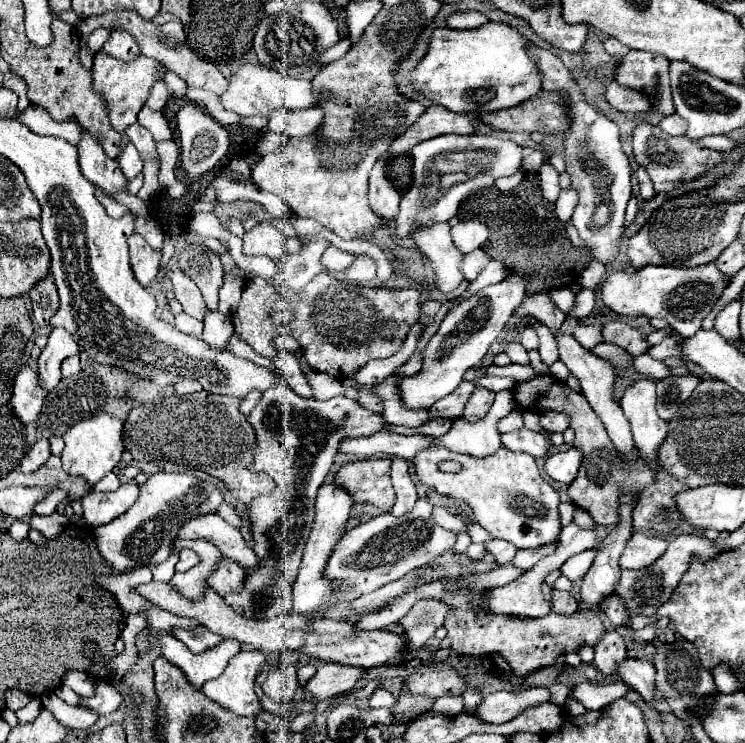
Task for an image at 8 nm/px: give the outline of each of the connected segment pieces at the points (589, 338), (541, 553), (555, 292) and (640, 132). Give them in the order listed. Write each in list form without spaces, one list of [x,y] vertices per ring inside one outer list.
[[[578,325],[574,329],[574,339],[586,347],[586,349],[592,349],[596,343],[602,341],[602,325]]]
[[[548,545],[544,549],[524,549],[524,551],[518,551],[516,557],[512,559],[512,565],[518,567],[522,573],[526,573],[528,569],[532,569],[540,559],[552,555],[556,549],[556,545]]]
[[[552,289],[550,297],[554,304],[556,299],[557,306],[561,307],[563,311],[569,311],[574,304],[576,295],[570,289]]]
[[[642,121],[634,127],[632,147],[634,147],[636,163],[646,167],[646,171],[654,183],[656,193],[670,191],[678,185],[678,181],[690,181],[690,179],[702,175],[704,171],[708,171],[710,167],[714,167],[716,163],[720,163],[720,155],[716,151],[702,149],[686,137],[672,137],[672,135],[664,133],[658,125],[652,125],[646,121]]]

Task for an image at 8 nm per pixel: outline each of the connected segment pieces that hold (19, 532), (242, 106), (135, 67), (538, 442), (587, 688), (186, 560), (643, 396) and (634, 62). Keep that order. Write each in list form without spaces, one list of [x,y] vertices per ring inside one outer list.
[[[14,521],[12,525],[10,525],[10,529],[8,529],[8,533],[16,539],[16,541],[22,541],[22,539],[26,539],[28,537],[28,523],[26,521]]]
[[[254,63],[242,65],[232,75],[228,91],[220,97],[222,105],[228,111],[234,111],[242,117],[250,117],[250,115],[258,115],[258,113],[268,117],[278,107],[284,107],[288,111],[302,111],[302,109],[310,109],[310,107],[320,107],[328,99],[334,99],[334,95],[324,89],[314,89],[310,85],[310,81],[306,81],[306,79],[292,79],[282,73],[276,73],[274,69],[254,65]]]
[[[104,51],[96,53],[94,65],[92,65],[92,91],[98,93],[102,97],[102,101],[106,103],[110,123],[118,133],[122,133],[128,125],[132,125],[136,121],[136,115],[142,109],[150,87],[160,79],[160,71],[162,71],[162,65],[144,55],[138,57],[136,61],[124,63],[124,61],[116,61],[114,57],[106,55]]]
[[[526,427],[512,431],[512,433],[504,433],[502,445],[508,447],[510,451],[524,451],[532,457],[544,457],[552,449],[552,445],[546,441],[546,437],[542,433],[530,431]]]
[[[578,683],[572,689],[572,699],[580,701],[588,711],[596,711],[606,707],[608,703],[620,699],[626,689],[630,689],[630,685],[624,683],[608,683],[608,685],[596,685],[596,683]]]
[[[182,549],[180,551],[180,561],[176,563],[176,571],[188,571],[190,567],[194,567],[200,561],[198,553],[192,549]]]
[[[638,379],[624,389],[620,399],[622,411],[632,425],[632,435],[642,457],[656,467],[656,449],[664,441],[668,427],[656,413],[656,383]]]
[[[630,51],[618,65],[616,81],[626,87],[646,89],[654,109],[670,115],[674,113],[674,105],[670,97],[668,65],[670,61],[666,57],[654,57],[648,51]]]

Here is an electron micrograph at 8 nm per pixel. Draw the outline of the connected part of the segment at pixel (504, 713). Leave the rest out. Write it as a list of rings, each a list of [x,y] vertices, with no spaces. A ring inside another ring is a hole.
[[[526,687],[520,691],[500,691],[482,699],[476,717],[488,723],[506,723],[530,707],[550,703],[550,693],[544,687]]]

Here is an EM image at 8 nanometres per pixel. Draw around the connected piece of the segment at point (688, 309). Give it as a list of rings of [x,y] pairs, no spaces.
[[[716,261],[698,267],[644,267],[634,275],[614,273],[610,275],[602,287],[600,297],[602,301],[620,315],[644,315],[644,317],[660,317],[668,321],[668,325],[678,331],[682,337],[692,337],[698,329],[702,319],[714,307],[716,297],[728,287],[728,277],[718,269]]]

